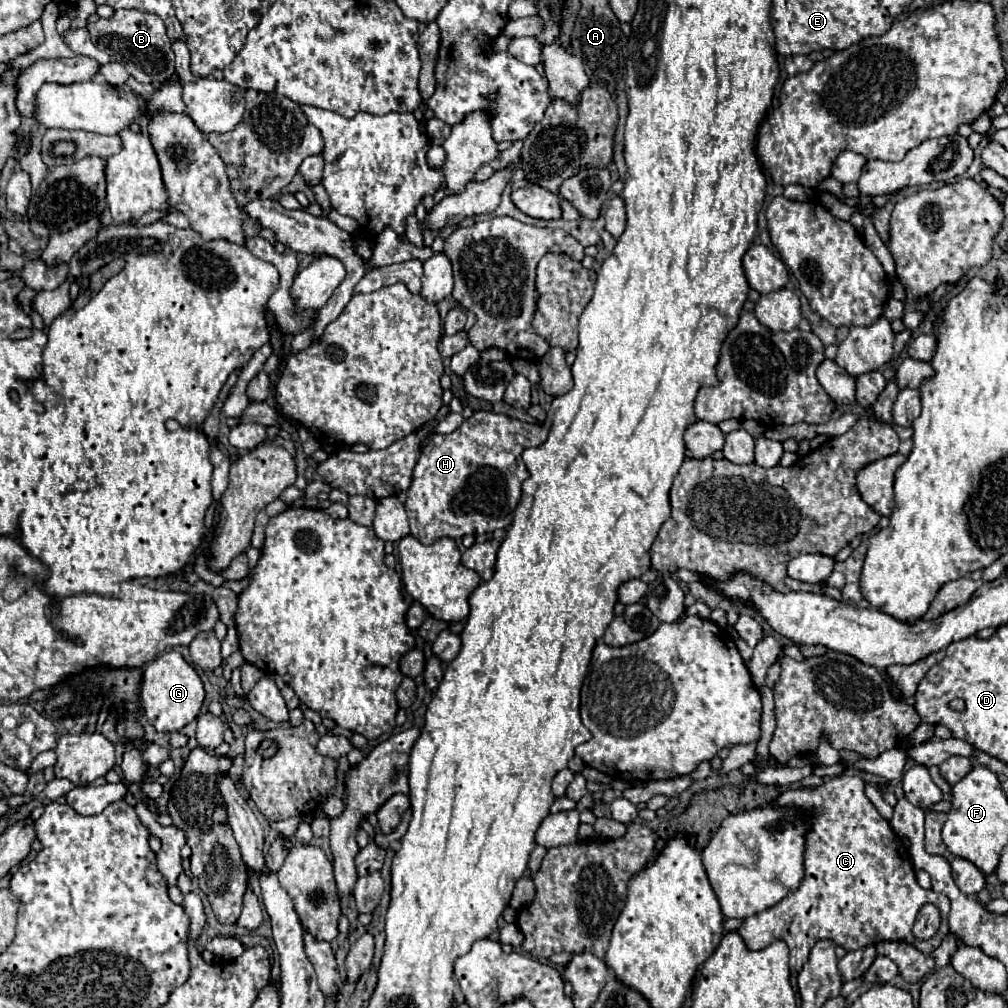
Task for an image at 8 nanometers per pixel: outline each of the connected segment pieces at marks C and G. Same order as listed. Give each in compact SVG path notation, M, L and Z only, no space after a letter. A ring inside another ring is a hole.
M843 773L819 787L787 789L773 799L771 805L795 805L811 815L809 831L805 833L805 877L797 891L743 921L739 933L749 949L759 951L771 945L771 941L783 939L789 949L795 947L795 953L791 953L791 973L797 975L819 939L831 939L847 951L857 951L881 941L905 941L915 945L921 953L931 955L947 937L947 895L923 889L917 883L909 851L867 799L861 777ZM925 903L933 903L939 909L941 927L931 939L921 941L913 937L911 929L917 911Z
M167 651L153 663L145 665L143 671L143 689L141 689L141 703L147 721L157 729L157 731L179 731L187 723L191 723L205 699L205 689L203 683L197 675L197 671L183 659L181 653L177 651Z

